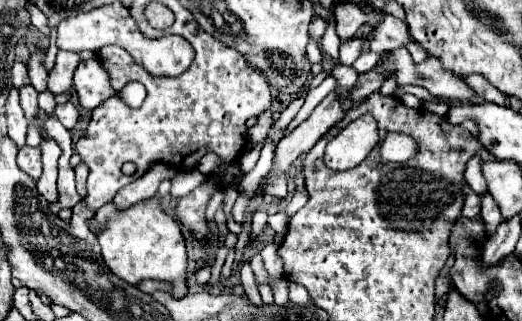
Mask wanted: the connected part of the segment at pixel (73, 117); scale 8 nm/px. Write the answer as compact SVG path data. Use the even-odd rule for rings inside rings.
M66 102L66 104L58 104L56 110L54 110L54 118L60 120L68 130L72 130L80 118L80 112L78 108L72 104L72 102Z

